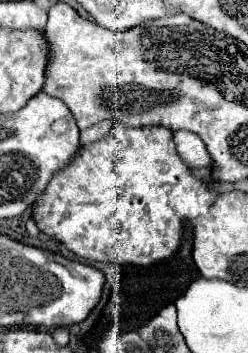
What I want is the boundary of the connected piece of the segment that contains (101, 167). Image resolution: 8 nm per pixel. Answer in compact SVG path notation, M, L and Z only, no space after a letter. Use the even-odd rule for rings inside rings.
M116 123L100 141L80 145L76 157L54 173L32 205L32 221L42 233L62 243L76 257L98 263L148 267L170 259L180 249L182 223L206 215L218 197L220 193L210 183L194 177L192 169L180 159L170 129L162 125L126 127Z

